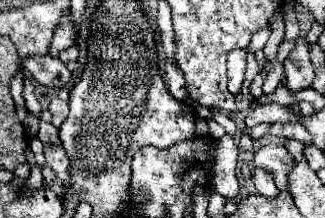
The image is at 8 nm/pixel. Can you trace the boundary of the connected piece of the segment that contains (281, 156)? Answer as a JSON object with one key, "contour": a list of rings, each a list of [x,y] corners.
{"contour":[[[274,143],[264,145],[260,151],[256,151],[254,163],[258,167],[266,167],[268,171],[272,171],[278,189],[288,191],[288,173],[294,167],[294,159],[284,145],[274,145]]]}

